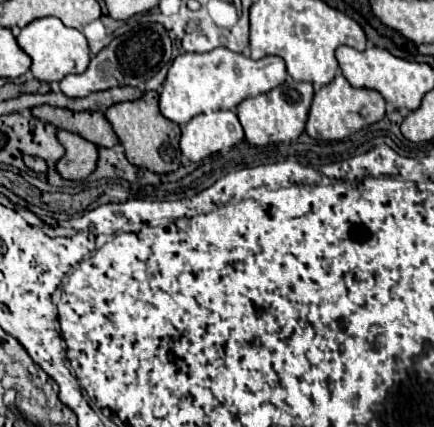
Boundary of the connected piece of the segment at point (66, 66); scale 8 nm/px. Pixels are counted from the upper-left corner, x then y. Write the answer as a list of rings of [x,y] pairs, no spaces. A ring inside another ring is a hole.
[[[41,17],[25,25],[17,37],[19,47],[33,59],[31,71],[39,81],[61,81],[65,75],[83,73],[89,65],[89,47],[81,31],[65,27],[57,17]]]

